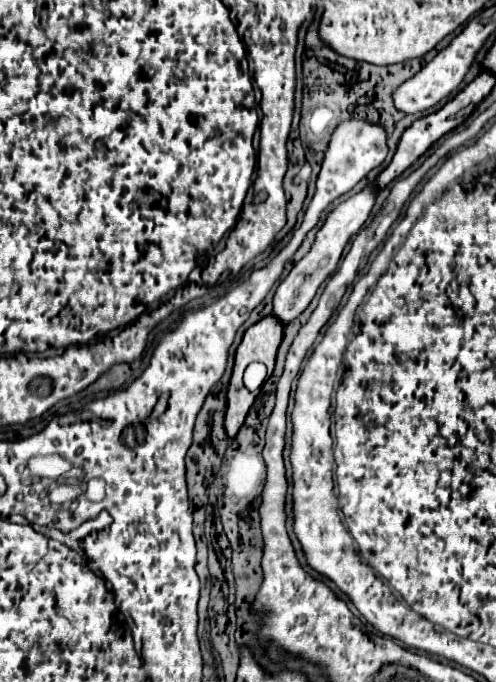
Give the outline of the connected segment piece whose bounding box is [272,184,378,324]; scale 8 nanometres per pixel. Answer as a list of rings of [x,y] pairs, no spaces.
[[[368,184],[364,190],[360,190],[358,194],[350,196],[348,200],[344,200],[342,204],[338,204],[338,206],[328,214],[324,226],[322,226],[322,228],[318,230],[318,234],[316,234],[316,242],[312,244],[310,252],[308,252],[300,262],[294,264],[294,268],[290,270],[290,274],[280,282],[280,286],[278,286],[278,290],[276,290],[274,310],[272,310],[272,312],[274,312],[284,324],[288,324],[290,320],[294,320],[296,316],[300,316],[300,314],[308,308],[308,304],[312,302],[312,298],[314,298],[316,290],[320,288],[320,284],[336,270],[338,260],[340,260],[340,256],[342,256],[342,252],[344,252],[344,246],[348,244],[348,240],[352,238],[352,234],[356,234],[356,232],[362,228],[362,224],[368,220],[370,210],[372,210],[372,206],[374,206],[374,202],[376,202],[376,196],[378,196],[376,186],[374,186],[374,184]]]

